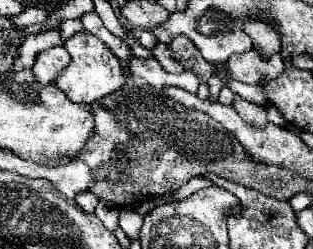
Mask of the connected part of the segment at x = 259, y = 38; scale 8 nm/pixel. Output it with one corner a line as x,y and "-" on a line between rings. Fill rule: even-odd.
252,24
246,26
246,32
252,36
252,42
258,50
262,50
264,54
272,54
280,50
280,38
276,30
266,28
266,24

